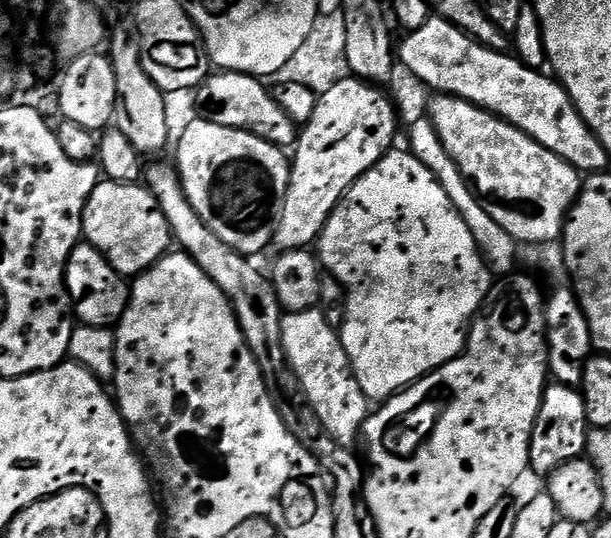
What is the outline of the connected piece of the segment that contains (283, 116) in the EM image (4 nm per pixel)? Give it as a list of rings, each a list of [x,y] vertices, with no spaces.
[[[218,71],[210,74],[201,87],[196,89],[197,108],[200,119],[210,120],[219,126],[227,126],[231,130],[243,130],[271,142],[277,148],[289,150],[297,143],[299,126],[279,106],[276,95],[264,88],[262,81],[245,72]]]

